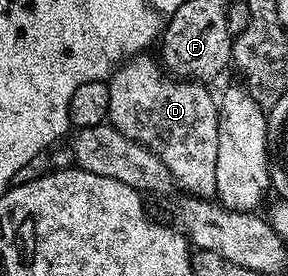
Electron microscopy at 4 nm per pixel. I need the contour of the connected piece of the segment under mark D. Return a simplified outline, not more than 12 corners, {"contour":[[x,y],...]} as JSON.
{"contour":[[149,53],[108,79],[109,125],[187,195],[216,195],[219,103]]}

